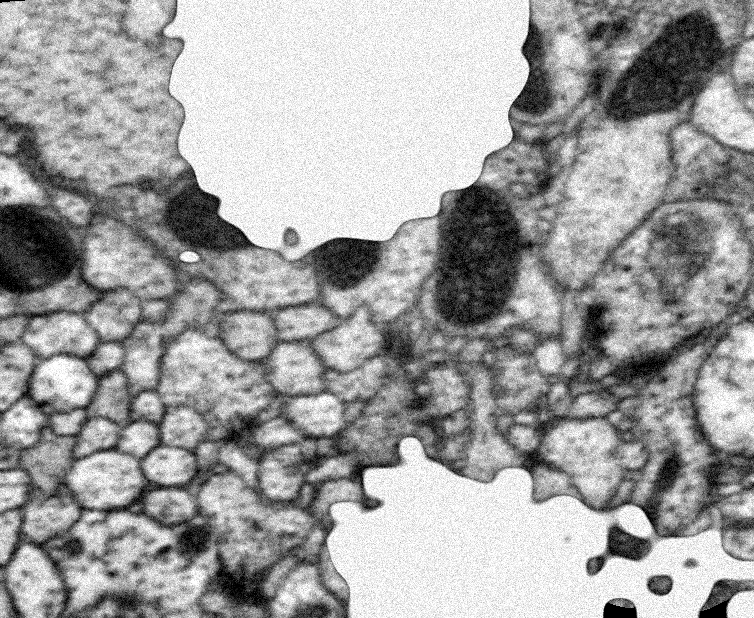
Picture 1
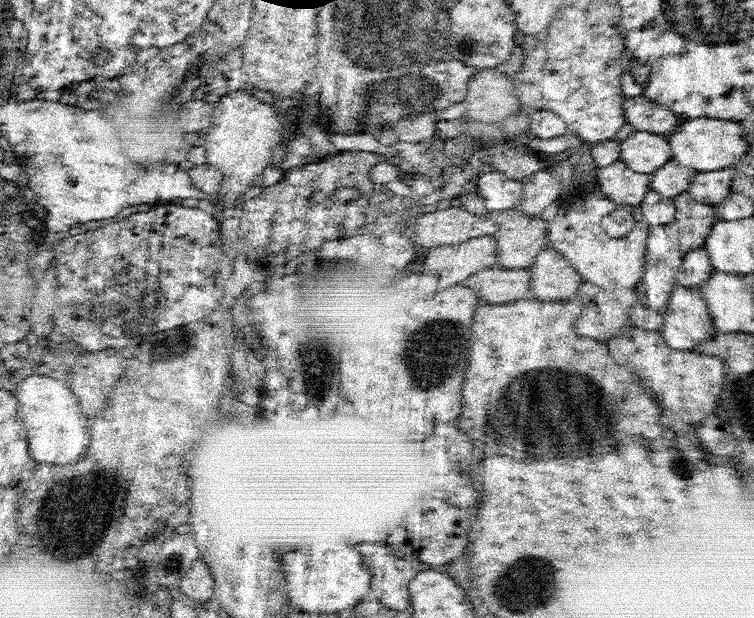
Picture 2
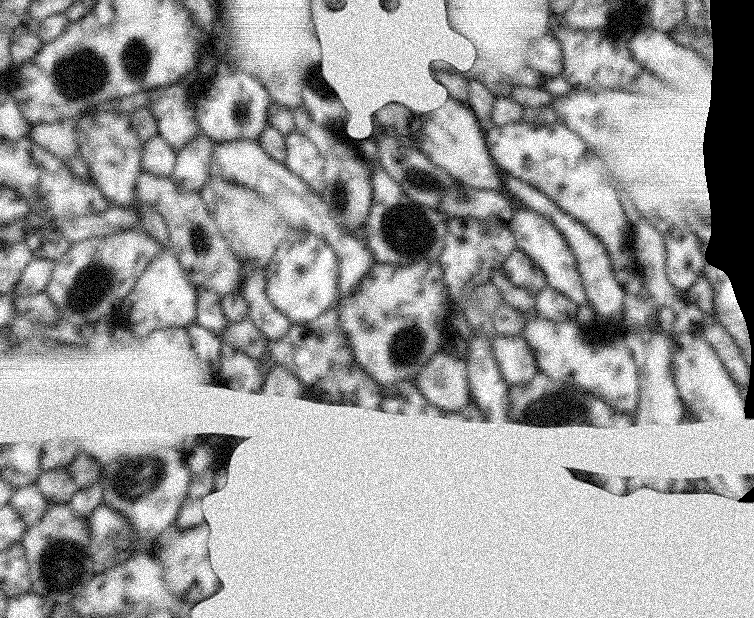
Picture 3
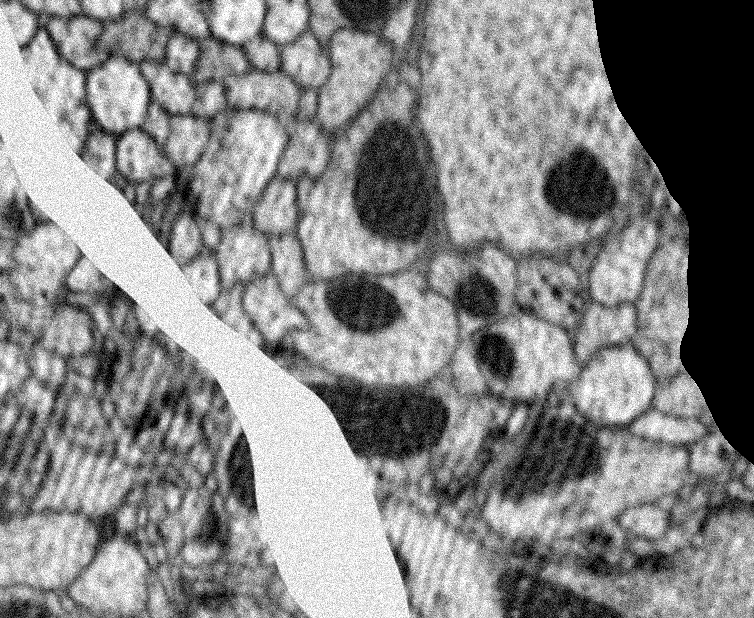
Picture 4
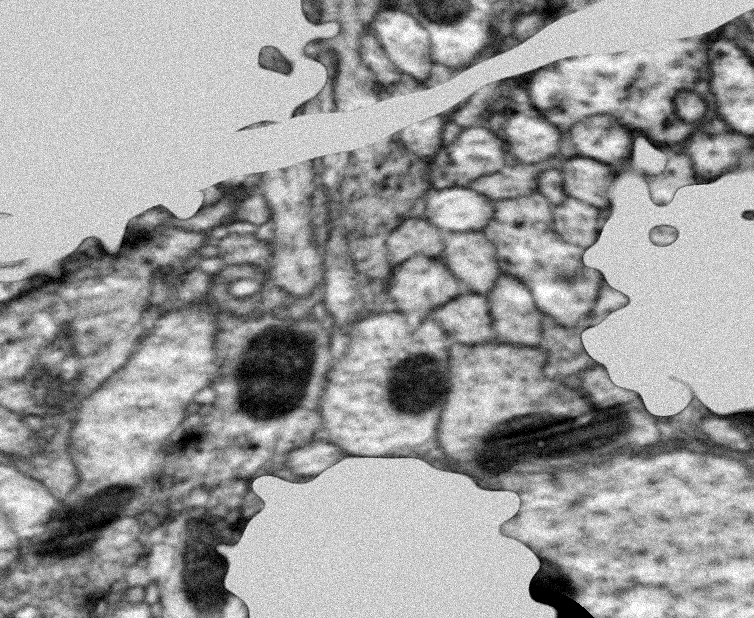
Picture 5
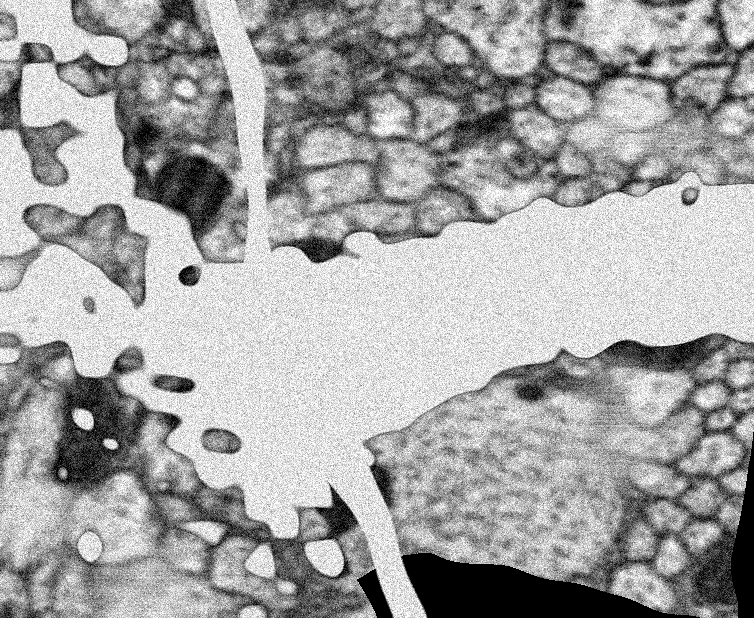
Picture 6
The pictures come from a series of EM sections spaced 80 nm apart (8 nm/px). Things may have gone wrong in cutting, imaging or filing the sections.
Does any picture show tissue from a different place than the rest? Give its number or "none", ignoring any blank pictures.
3

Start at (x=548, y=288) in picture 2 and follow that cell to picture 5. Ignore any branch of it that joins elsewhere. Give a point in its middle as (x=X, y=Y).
(x=515, y=313)

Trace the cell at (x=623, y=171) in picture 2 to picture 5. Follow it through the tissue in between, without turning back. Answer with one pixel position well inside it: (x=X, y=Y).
(x=578, y=223)

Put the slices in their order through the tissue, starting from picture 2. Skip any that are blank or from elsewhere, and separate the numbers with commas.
2, 6, 4, 1, 5

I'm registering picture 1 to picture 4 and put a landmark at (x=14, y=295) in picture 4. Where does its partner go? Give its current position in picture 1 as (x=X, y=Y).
(x=276, y=544)

